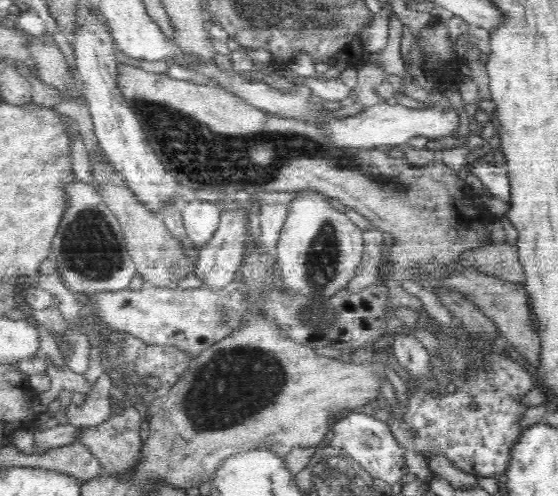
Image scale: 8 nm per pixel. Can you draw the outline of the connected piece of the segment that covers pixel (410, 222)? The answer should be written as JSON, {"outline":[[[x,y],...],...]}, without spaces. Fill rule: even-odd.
{"outline":[[[119,60],[114,65],[114,81],[119,95],[138,119],[154,153],[174,178],[188,190],[244,190],[248,194],[258,195],[264,192],[298,192],[307,188],[322,191],[346,209],[352,209],[364,216],[374,229],[392,237],[393,243],[392,247],[388,247],[383,279],[390,289],[394,289],[394,301],[398,301],[398,285],[402,285],[404,281],[416,281],[422,289],[428,291],[444,289],[461,293],[468,301],[472,301],[476,309],[482,311],[482,316],[498,328],[499,334],[512,343],[512,347],[525,357],[531,367],[537,367],[538,334],[534,330],[534,323],[530,322],[531,310],[528,308],[528,294],[524,284],[508,281],[497,274],[488,274],[473,265],[474,263],[467,264],[469,253],[494,245],[488,223],[494,218],[488,215],[486,207],[478,207],[478,203],[474,203],[478,195],[466,181],[460,179],[456,169],[452,169],[438,157],[427,165],[417,166],[409,164],[405,159],[390,157],[382,148],[338,146],[338,142],[334,142],[334,138],[321,127],[275,117],[255,109],[218,86],[170,78]]]}

